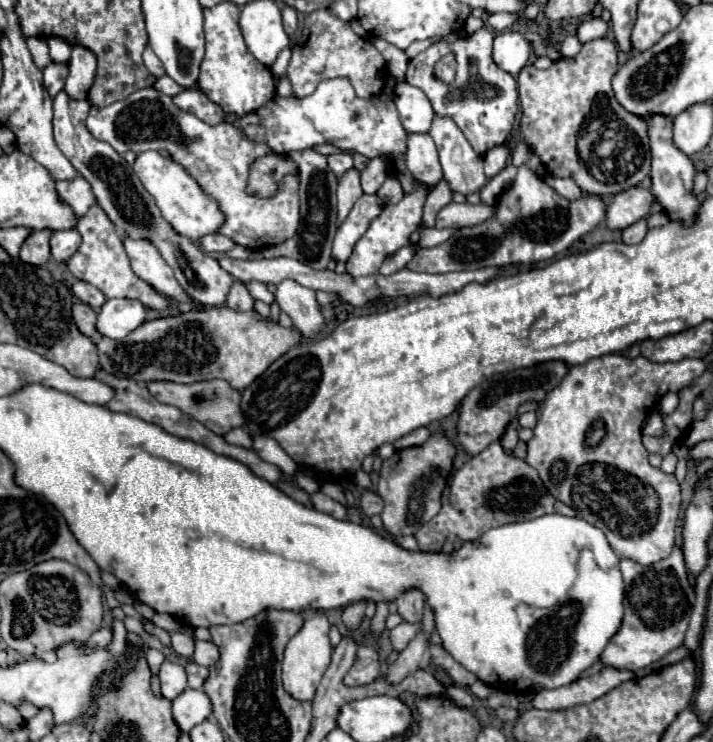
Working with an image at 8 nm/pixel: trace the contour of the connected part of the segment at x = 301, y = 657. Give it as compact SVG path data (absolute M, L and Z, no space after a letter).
M312 613L306 617L304 627L290 639L286 653L284 653L284 663L282 663L282 679L284 679L284 689L292 695L292 699L296 701L312 701L316 687L324 675L324 671L328 669L330 663L330 653L332 653L332 645L328 639L330 633L330 623L324 615L320 613Z

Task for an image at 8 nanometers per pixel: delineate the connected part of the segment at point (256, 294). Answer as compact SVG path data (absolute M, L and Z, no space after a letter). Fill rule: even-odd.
M252 281L252 283L246 283L246 287L248 287L248 291L250 291L250 295L252 295L254 299L260 299L260 301L264 301L264 303L268 303L268 305L274 301L274 295L268 291L268 287L266 287L264 283Z

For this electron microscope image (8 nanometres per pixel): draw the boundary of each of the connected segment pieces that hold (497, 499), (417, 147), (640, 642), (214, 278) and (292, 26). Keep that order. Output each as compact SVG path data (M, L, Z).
M496 441L452 475L450 507L446 507L446 511L442 509L432 521L428 521L416 533L416 539L420 551L440 551L448 539L454 541L458 537L462 541L476 541L484 531L496 525L528 521L544 513L574 515L574 509L556 501L546 489L542 489L538 471L526 461L508 455Z
M428 133L408 135L408 151L406 151L406 167L414 173L414 177L430 187L442 181L444 173L438 161L438 151Z
M674 547L668 559L654 565L640 565L632 559L622 559L620 569L626 585L624 619L616 635L602 651L600 661L604 667L640 671L682 645L684 633L688 629L690 607L694 603L694 589L688 583L680 547Z
M60 91L54 97L54 139L60 151L64 153L64 157L90 183L98 205L106 211L106 215L116 225L116 231L120 235L126 235L130 239L148 239L158 249L162 259L174 269L178 283L194 301L202 305L222 305L226 301L228 289L234 283L232 275L228 275L218 265L216 259L202 253L198 241L192 241L176 233L172 225L164 221L164 217L160 215L160 209L156 207L156 201L152 199L152 195L148 195L138 175L134 173L132 165L128 165L126 159L118 155L108 143L94 139L92 133L86 129L84 123L86 123L88 111L90 111L88 101L72 99L64 91Z
M282 7L282 23L284 23L284 31L288 35L294 35L298 29L298 13L294 7Z

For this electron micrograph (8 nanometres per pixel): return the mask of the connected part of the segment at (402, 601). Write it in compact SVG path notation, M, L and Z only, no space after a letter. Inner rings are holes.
M418 587L406 589L402 595L396 597L396 605L398 605L398 613L404 617L404 621L416 623L422 619L424 593Z

